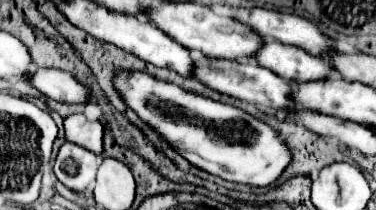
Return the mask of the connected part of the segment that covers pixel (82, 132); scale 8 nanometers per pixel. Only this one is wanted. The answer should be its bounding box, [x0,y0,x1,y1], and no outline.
[64,113,104,153]

